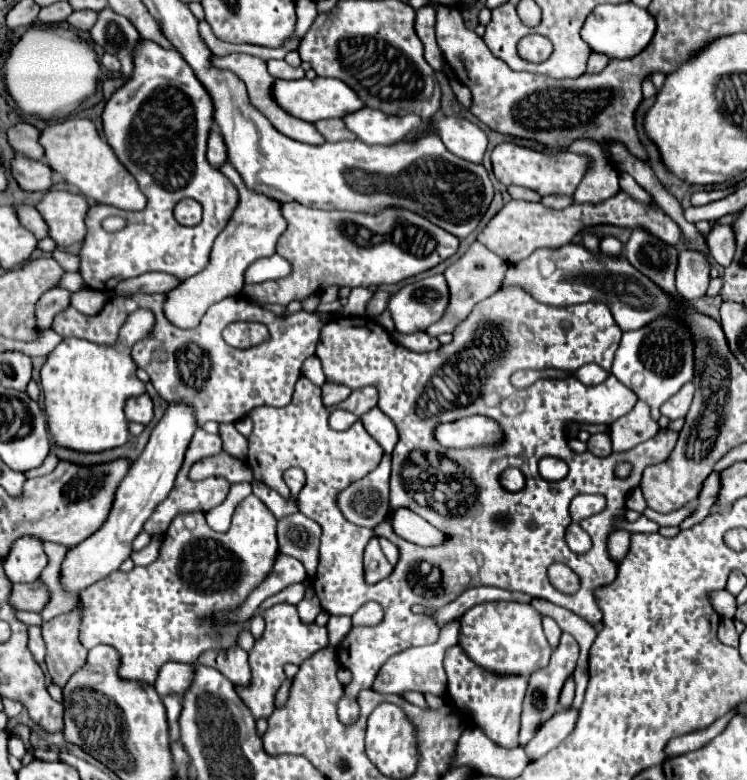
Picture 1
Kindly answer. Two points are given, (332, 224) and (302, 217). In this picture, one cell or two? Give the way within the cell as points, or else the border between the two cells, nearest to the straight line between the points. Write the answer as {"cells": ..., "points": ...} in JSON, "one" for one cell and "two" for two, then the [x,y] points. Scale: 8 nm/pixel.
{"cells":"one","points":[[318,228]]}

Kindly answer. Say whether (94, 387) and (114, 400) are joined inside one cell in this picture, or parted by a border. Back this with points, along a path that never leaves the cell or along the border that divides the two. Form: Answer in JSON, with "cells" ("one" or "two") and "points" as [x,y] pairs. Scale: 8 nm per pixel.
{"cells":"one","points":[[104,394]]}

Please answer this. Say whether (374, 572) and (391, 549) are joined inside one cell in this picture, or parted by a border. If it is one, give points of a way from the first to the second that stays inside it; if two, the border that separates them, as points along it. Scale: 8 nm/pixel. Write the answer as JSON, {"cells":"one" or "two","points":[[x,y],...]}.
{"cells":"two","points":[[378,537],[379,544],[381,550],[383,551],[383,554],[385,555],[385,558],[394,567]]}

